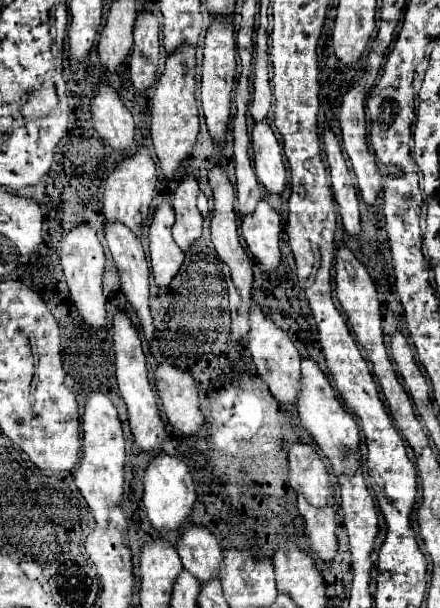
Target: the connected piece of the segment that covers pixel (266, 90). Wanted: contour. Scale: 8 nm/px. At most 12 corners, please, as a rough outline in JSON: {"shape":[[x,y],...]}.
{"shape":[[266,30],[254,36],[254,96],[250,112],[266,120],[272,106]]}

